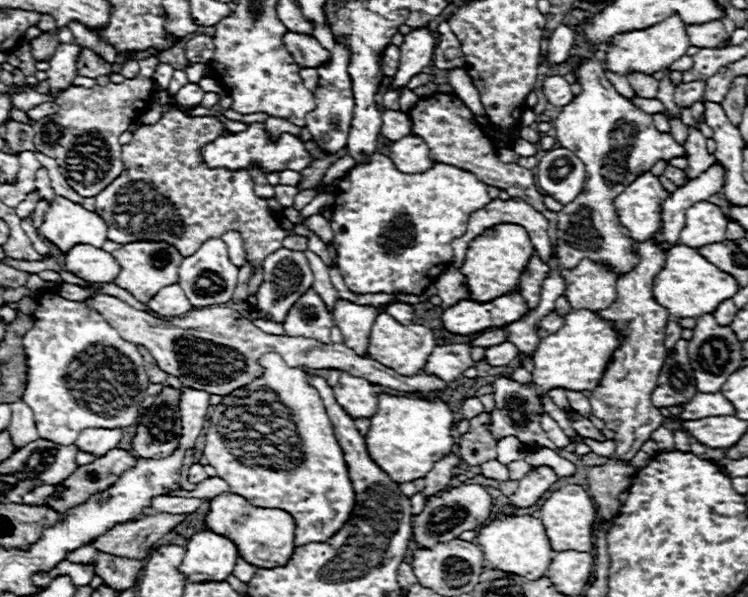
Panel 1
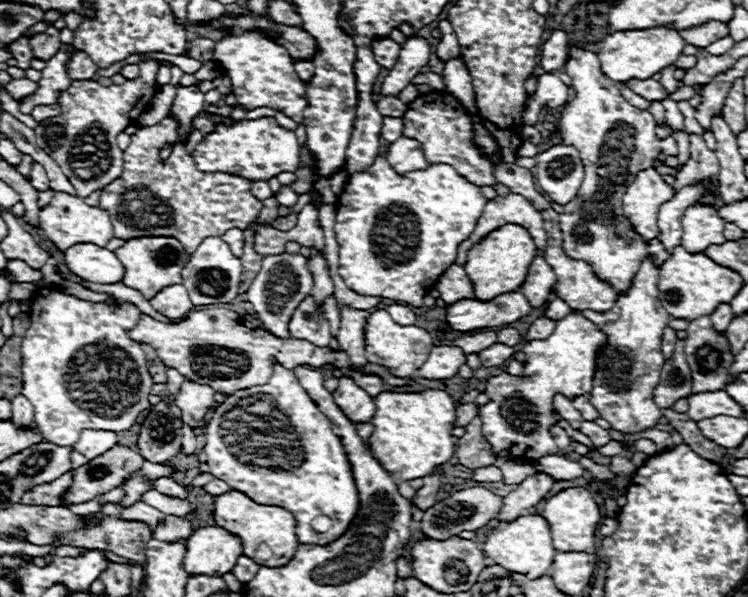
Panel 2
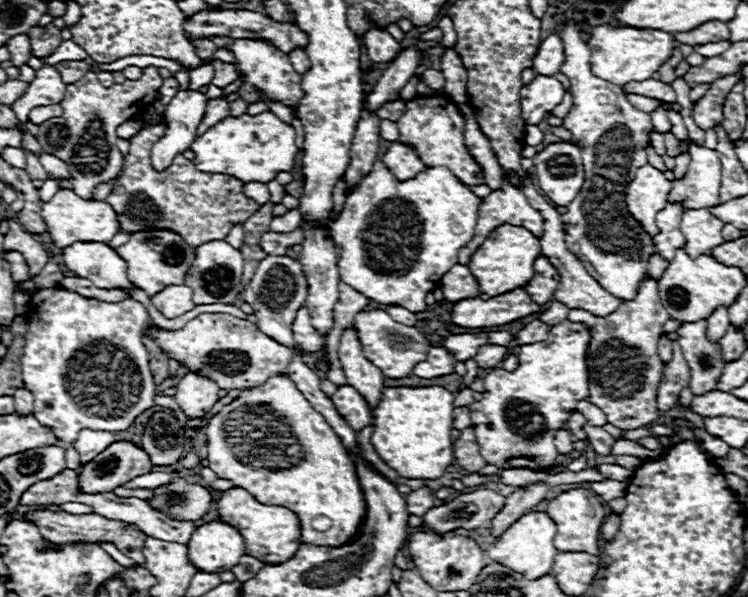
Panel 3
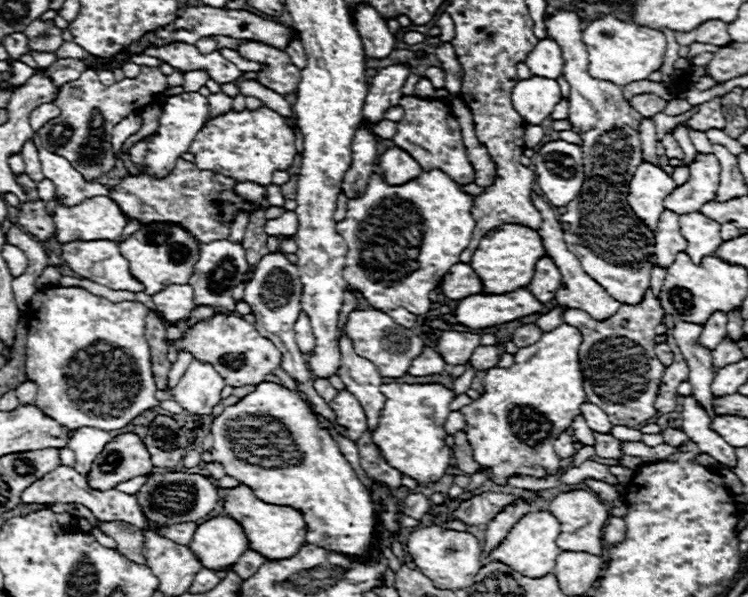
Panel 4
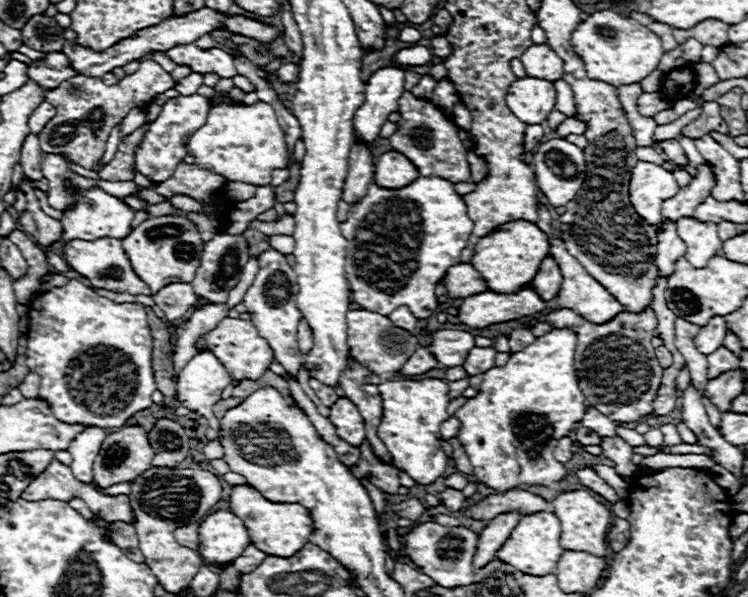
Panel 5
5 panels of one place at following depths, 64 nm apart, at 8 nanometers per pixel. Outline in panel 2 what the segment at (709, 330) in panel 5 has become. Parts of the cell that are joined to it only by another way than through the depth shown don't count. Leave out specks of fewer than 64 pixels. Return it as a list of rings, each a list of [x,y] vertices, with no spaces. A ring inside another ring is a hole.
[[[720,304],[712,314],[710,314],[710,320],[712,320],[712,326],[716,332],[726,332],[728,324],[732,322],[732,308],[730,304]]]

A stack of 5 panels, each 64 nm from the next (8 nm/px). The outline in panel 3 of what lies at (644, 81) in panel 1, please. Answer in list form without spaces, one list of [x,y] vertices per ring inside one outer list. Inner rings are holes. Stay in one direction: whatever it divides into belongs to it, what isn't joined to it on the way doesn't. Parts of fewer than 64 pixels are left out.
[[[648,78],[646,82],[630,82],[622,88],[626,94],[644,94],[644,96],[650,96],[650,98],[656,98],[662,102],[674,102],[676,100],[674,88],[670,84],[664,84],[664,82],[652,80],[652,78]]]

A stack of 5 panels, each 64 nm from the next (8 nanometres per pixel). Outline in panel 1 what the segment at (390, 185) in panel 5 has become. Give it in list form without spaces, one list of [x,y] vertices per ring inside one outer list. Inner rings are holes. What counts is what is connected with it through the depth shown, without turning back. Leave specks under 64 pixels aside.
[[[404,136],[390,146],[390,160],[406,174],[428,170],[434,162],[428,158],[428,146],[418,136]]]

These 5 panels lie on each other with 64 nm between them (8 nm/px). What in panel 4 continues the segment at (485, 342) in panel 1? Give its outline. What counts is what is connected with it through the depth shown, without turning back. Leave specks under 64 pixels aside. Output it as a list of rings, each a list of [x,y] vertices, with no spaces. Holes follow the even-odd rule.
[[[446,330],[440,334],[436,350],[440,352],[440,356],[444,358],[446,364],[456,366],[456,364],[466,364],[470,360],[470,354],[474,352],[474,348],[478,344],[480,344],[478,334]]]

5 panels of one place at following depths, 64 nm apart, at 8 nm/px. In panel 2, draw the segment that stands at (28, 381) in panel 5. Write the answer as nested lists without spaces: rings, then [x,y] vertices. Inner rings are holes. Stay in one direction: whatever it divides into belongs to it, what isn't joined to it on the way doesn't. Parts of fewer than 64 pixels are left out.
[[[18,394],[18,396],[12,400],[12,420],[14,420],[18,426],[34,424],[34,408],[32,408],[30,400],[28,400],[24,394]]]

